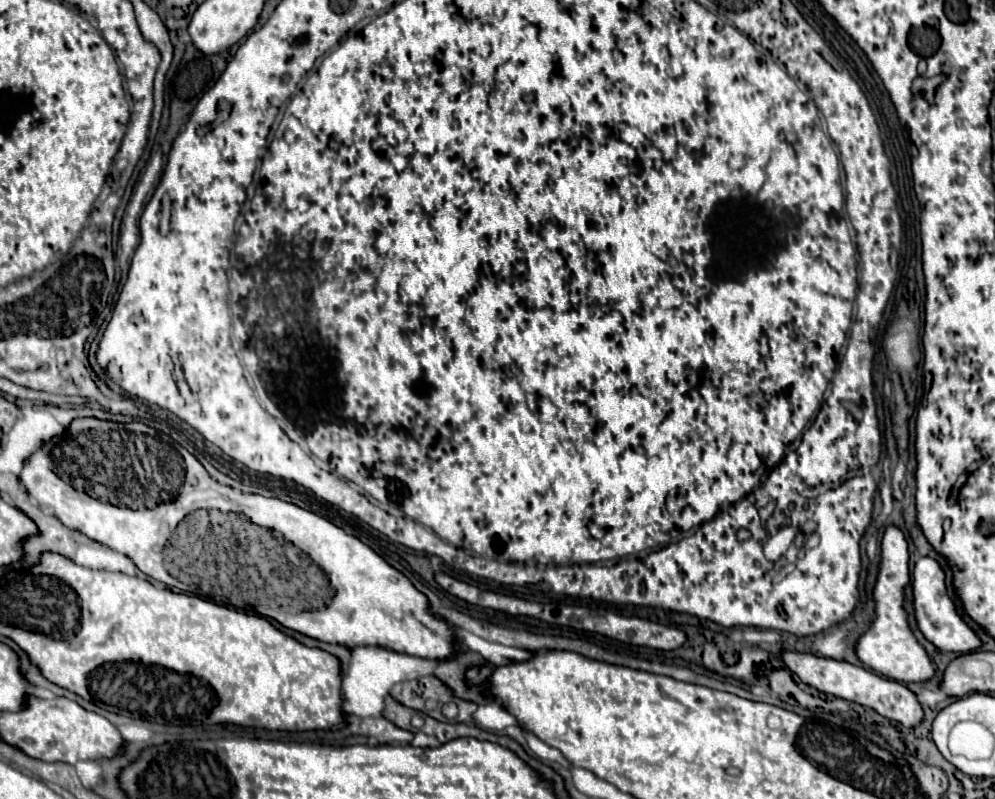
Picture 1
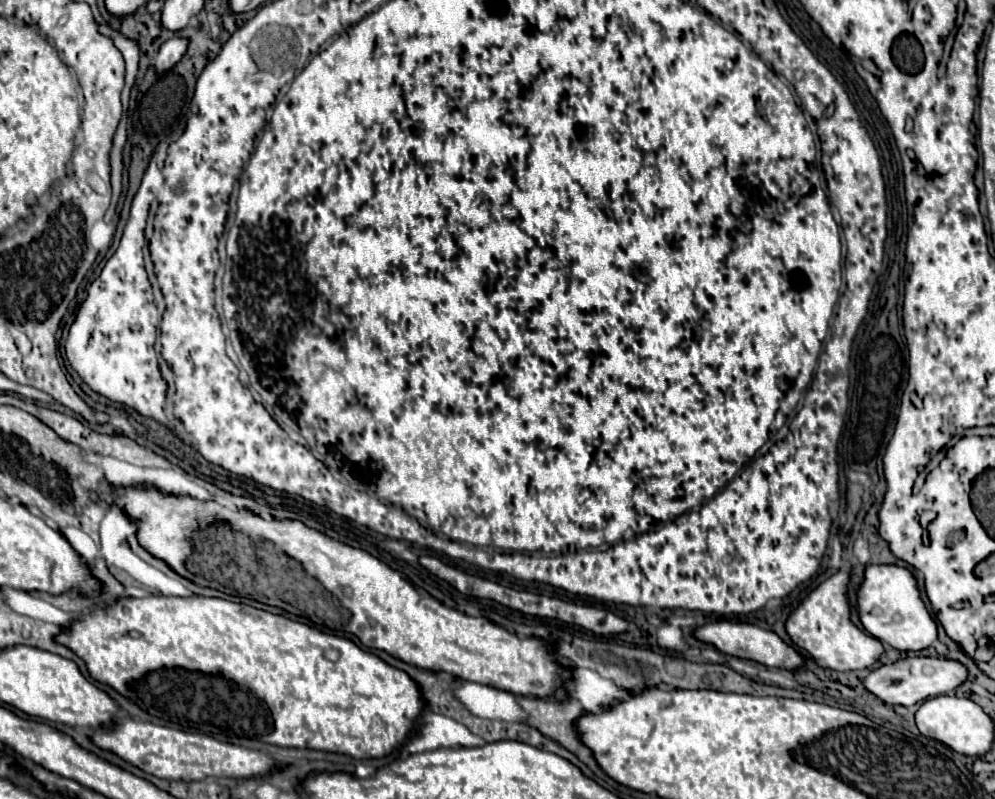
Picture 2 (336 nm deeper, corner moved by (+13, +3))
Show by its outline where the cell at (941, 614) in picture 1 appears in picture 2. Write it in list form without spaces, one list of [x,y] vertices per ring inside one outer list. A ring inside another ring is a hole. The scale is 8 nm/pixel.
[[[867,566],[863,586],[857,594],[857,602],[865,630],[897,650],[925,650],[937,640],[937,624],[921,600],[917,580],[913,572],[903,566]]]

